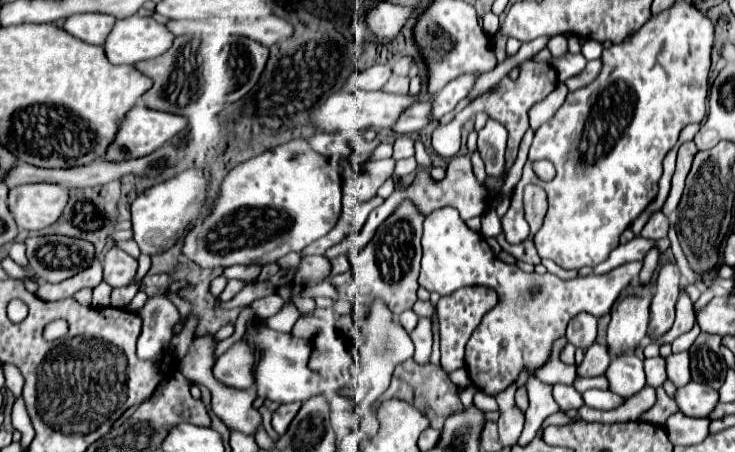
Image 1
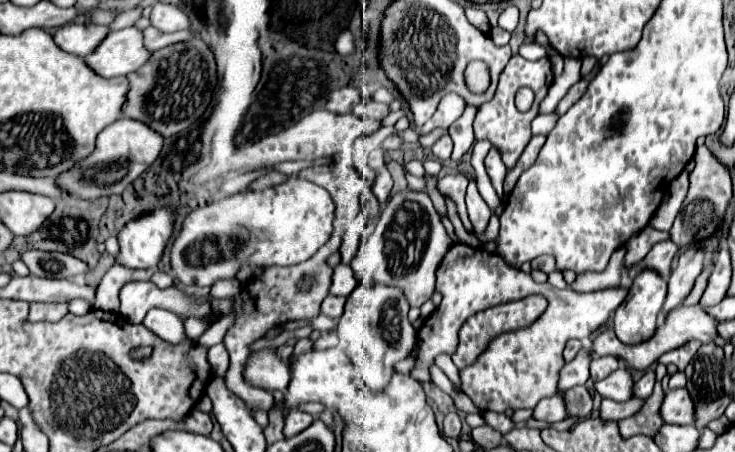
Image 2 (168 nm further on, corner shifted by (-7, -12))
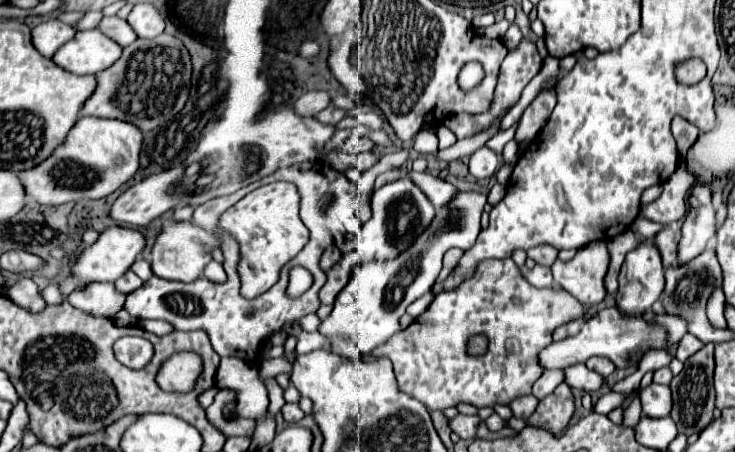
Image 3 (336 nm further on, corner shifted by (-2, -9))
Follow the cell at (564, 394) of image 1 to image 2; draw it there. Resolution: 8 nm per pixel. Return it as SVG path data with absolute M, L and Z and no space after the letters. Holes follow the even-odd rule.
M555 394L555 396L551 396L551 398L543 398L543 400L535 406L533 418L535 418L535 420L543 420L543 422L547 422L547 424L567 420L567 418L569 418L569 412L567 412L567 406L565 406L563 396Z

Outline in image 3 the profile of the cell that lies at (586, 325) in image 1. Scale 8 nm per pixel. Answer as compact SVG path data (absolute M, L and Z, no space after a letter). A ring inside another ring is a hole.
M550 369L550 371L544 371L534 387L532 387L532 395L538 397L538 399L544 399L546 395L550 395L558 385L562 383L562 371L560 369Z

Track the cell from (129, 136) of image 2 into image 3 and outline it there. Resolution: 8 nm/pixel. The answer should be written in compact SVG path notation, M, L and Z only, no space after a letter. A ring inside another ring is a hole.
M80 117L66 139L42 163L18 173L28 197L40 205L62 205L82 199L102 199L138 171L142 133L138 127L118 119Z

